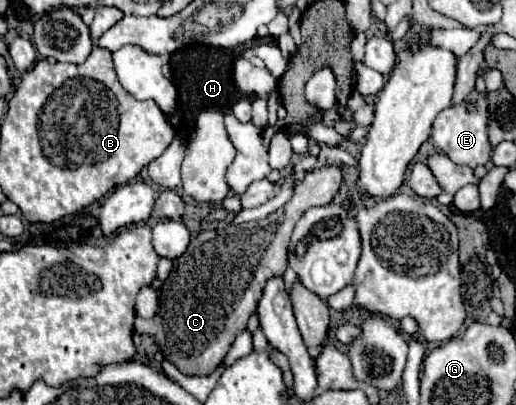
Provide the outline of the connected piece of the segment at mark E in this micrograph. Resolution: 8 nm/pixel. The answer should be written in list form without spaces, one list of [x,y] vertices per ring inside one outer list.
[[[473,90],[467,100],[463,100],[463,104],[459,106],[451,106],[445,108],[443,112],[439,112],[439,116],[435,118],[433,124],[433,132],[431,138],[435,142],[435,146],[445,152],[455,164],[461,166],[479,166],[479,164],[487,164],[491,158],[491,146],[487,140],[487,98],[483,94],[479,94],[477,90]]]

